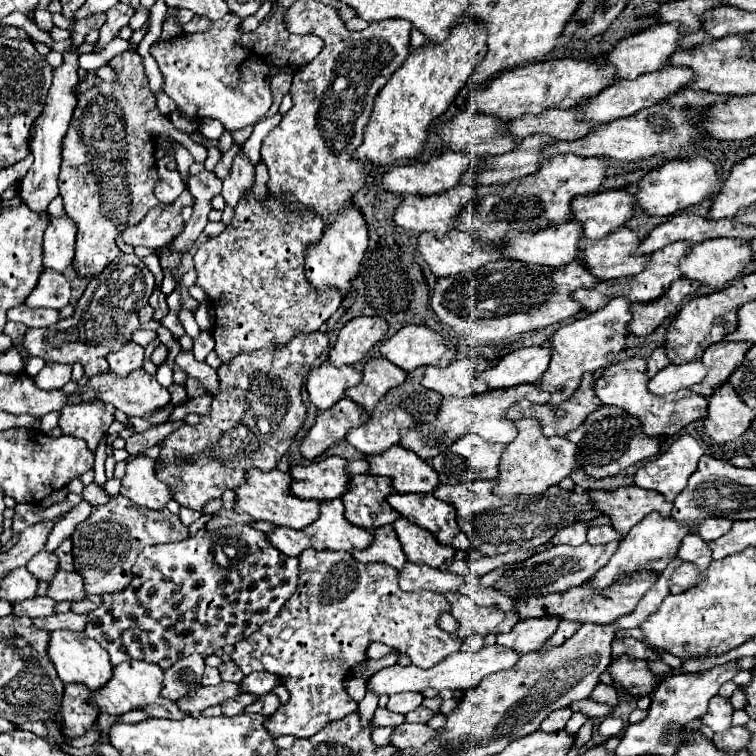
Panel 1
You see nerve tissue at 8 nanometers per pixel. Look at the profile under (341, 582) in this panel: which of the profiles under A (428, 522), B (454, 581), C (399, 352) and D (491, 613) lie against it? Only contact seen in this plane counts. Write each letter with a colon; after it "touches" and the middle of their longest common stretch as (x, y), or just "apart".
A: apart
B: touches (414, 591)
C: apart
D: touches (447, 602)

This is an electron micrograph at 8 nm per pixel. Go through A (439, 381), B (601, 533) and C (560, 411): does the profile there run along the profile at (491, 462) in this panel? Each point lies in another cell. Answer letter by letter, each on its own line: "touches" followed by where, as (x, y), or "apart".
A: apart
B: apart
C: apart

